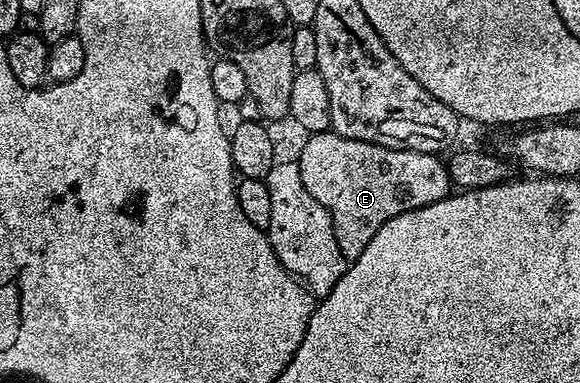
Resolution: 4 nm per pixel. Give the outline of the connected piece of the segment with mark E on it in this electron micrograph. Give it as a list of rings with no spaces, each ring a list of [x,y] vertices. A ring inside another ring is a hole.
[[[331,130],[311,133],[298,163],[303,186],[306,186],[311,197],[329,212],[338,249],[348,262],[356,260],[358,254],[366,250],[370,238],[374,238],[374,234],[378,234],[378,230],[382,230],[382,226],[390,222],[390,218],[398,218],[398,214],[406,214],[422,206],[430,206],[449,196],[454,188],[451,178],[448,177],[448,165],[439,155],[358,142]]]

